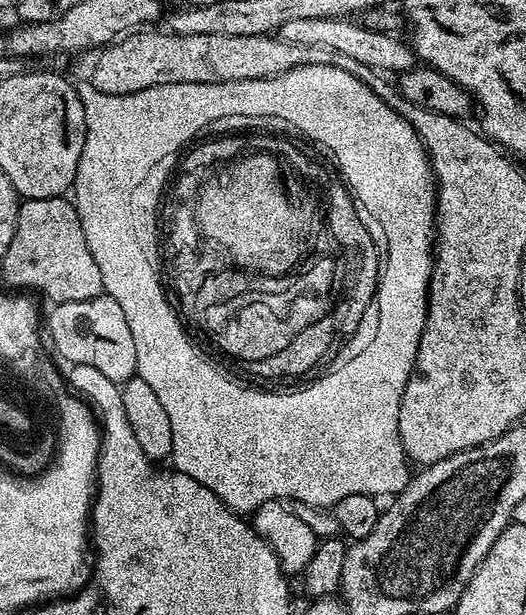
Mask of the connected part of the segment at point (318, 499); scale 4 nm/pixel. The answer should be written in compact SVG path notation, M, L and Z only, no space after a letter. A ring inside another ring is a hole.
M306 63L300 67L289 69L280 75L274 75L268 79L246 79L245 81L225 81L224 83L170 83L169 85L153 85L149 89L141 89L137 93L125 93L114 95L113 93L101 93L89 81L78 84L81 105L85 109L85 149L81 149L81 161L77 161L77 177L73 188L73 202L77 209L77 217L81 221L81 229L85 229L85 245L89 245L89 253L93 253L93 261L97 261L97 269L101 269L101 281L104 292L125 313L125 321L129 325L129 333L133 333L133 345L137 348L137 375L144 379L157 393L161 405L165 405L165 413L169 416L169 425L173 429L173 449L169 459L174 470L193 477L193 481L201 481L205 489L213 489L217 497L221 497L223 504L236 513L253 513L263 503L271 499L283 501L305 502L306 505L315 505L334 508L341 497L349 497L353 493L373 495L376 497L394 497L407 487L409 478L409 460L403 452L403 442L399 436L399 410L401 409L401 397L405 393L405 385L411 376L411 370L415 368L417 349L421 345L421 333L425 329L427 320L427 287L431 284L431 270L435 264L435 177L431 174L431 161L427 158L427 150L423 148L423 142L419 135L409 125L409 121L389 106L369 85L365 85L353 73L345 73L345 69L337 69L328 63ZM266 115L272 119L281 119L284 123L293 125L296 129L306 132L310 142L318 145L333 160L338 174L346 180L351 180L358 191L356 200L358 206L371 207L379 219L383 219L383 227L387 227L387 239L391 239L391 248L385 252L385 258L381 263L379 273L379 286L375 289L373 300L373 316L375 315L375 332L372 335L356 333L345 336L345 339L328 339L321 341L319 359L313 363L313 379L315 387L311 389L297 389L295 395L286 395L278 398L272 395L263 395L251 381L251 370L257 364L257 356L250 358L244 355L231 355L231 353L219 353L219 355L197 355L195 349L183 339L179 327L183 323L175 323L171 316L173 303L163 303L163 295L159 291L157 276L151 275L151 267L147 267L147 259L143 259L143 251L139 251L139 243L135 243L135 235L131 235L131 227L127 227L127 199L131 199L132 188L143 179L144 172L148 172L150 165L155 163L160 156L167 155L172 148L187 139L192 132L200 132L213 121L218 119L230 120L232 117L261 117Z

